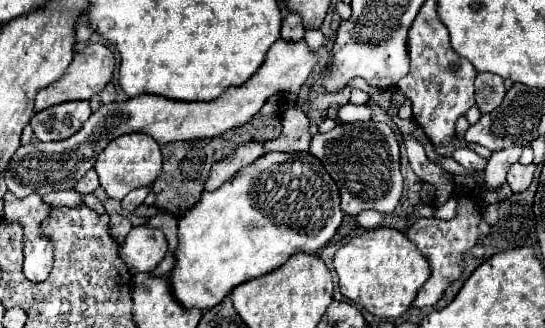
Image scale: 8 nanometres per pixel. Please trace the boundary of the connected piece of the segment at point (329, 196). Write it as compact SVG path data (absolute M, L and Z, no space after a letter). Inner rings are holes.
M268 152L240 174L224 182L214 192L204 192L200 202L178 222L176 266L170 272L174 296L184 308L208 310L216 306L232 288L270 274L280 268L292 254L316 254L324 248L342 224L340 192L322 162L310 152Z

